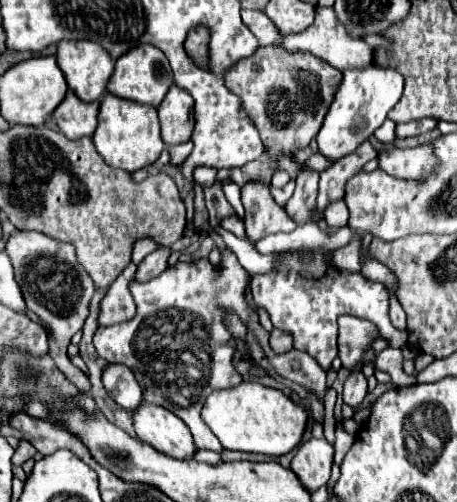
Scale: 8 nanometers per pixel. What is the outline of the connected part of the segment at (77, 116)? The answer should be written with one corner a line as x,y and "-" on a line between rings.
72,91
66,93
64,101
56,107
54,121
58,129
68,137
68,139
80,139
80,137
90,137
96,129
96,115
98,115
100,101
84,103
80,101

